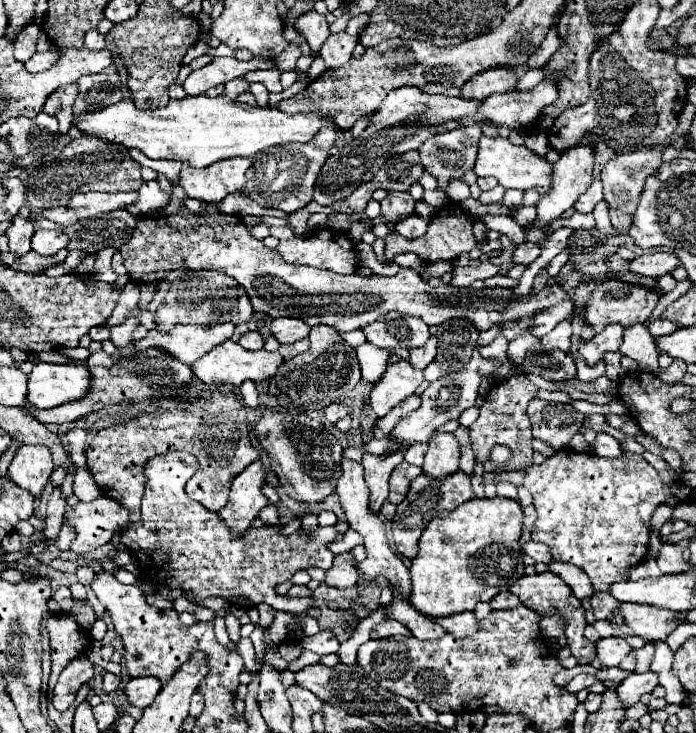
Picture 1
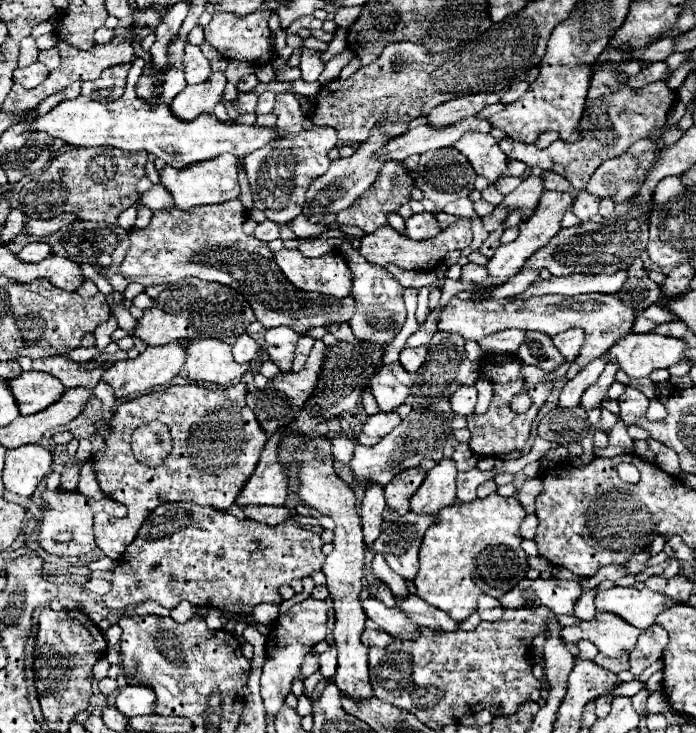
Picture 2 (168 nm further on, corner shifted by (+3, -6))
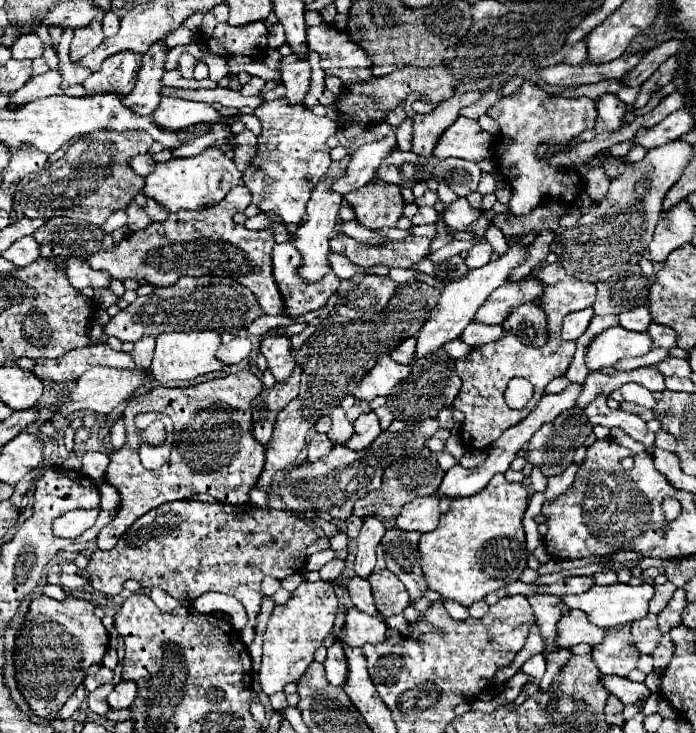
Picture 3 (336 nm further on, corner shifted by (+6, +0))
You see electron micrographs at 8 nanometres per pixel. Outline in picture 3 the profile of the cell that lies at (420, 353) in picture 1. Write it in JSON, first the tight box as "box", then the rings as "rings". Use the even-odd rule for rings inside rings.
{"box":[391,338,415,364],"rings":[[[409,338],[409,342],[403,342],[401,346],[397,346],[397,350],[393,350],[391,358],[399,364],[411,364],[415,354],[415,338]]]}

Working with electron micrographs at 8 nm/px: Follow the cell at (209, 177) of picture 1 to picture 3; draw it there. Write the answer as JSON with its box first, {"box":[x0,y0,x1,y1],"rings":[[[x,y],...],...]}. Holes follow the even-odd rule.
{"box":[141,148,243,212],"rings":[[[209,148],[191,158],[171,158],[169,162],[157,164],[155,170],[145,178],[145,186],[141,192],[165,206],[169,212],[179,212],[213,206],[221,202],[233,186],[239,184],[243,184],[243,174],[235,168],[233,160],[221,154],[217,148]]]}

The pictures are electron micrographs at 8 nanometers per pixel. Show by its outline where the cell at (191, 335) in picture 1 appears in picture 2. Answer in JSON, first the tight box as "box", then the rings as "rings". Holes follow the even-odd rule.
{"box":[102,338,188,398],"rings":[[[188,338],[176,340],[172,344],[164,344],[164,346],[148,346],[142,354],[138,354],[136,358],[128,358],[128,360],[120,360],[114,362],[104,374],[102,380],[108,382],[114,388],[116,398],[122,396],[130,396],[130,394],[142,394],[152,390],[154,386],[162,386],[162,384],[170,384],[174,380],[174,376],[178,376],[180,368],[186,362],[186,348],[188,348]]]}

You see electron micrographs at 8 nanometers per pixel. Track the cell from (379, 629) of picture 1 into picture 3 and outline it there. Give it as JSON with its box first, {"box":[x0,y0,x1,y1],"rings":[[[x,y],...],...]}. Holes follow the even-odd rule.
{"box":[337,608,387,648],"rings":[[[349,608],[345,626],[337,634],[337,640],[345,642],[347,646],[353,646],[353,648],[363,648],[365,644],[383,642],[385,632],[387,632],[387,626],[385,626],[383,616],[379,616],[379,614],[371,616],[357,608]]]}

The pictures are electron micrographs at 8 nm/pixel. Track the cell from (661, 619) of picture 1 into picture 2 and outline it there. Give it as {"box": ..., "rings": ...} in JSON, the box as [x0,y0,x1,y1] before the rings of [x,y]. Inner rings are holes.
{"box":[562,612,638,656],"rings":[[[598,612],[592,620],[562,630],[564,640],[576,642],[580,638],[586,638],[594,642],[604,656],[620,656],[622,652],[632,652],[636,648],[638,636],[638,628],[612,612]]]}

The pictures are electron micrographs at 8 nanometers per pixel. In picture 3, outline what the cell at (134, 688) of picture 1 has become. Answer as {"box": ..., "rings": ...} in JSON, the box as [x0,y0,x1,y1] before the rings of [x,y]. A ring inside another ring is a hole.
{"box":[107,682,137,710],"rings":[[[119,682],[115,686],[115,690],[107,696],[107,704],[113,710],[123,710],[123,708],[129,708],[133,704],[135,696],[137,696],[137,684],[135,682]]]}

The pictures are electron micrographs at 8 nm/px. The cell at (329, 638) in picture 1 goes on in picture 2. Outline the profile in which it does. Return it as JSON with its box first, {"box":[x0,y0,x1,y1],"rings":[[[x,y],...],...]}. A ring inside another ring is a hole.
{"box":[320,648,336,678],"rings":[[[328,648],[326,652],[320,654],[320,672],[324,678],[334,676],[336,672],[336,650],[334,648]]]}

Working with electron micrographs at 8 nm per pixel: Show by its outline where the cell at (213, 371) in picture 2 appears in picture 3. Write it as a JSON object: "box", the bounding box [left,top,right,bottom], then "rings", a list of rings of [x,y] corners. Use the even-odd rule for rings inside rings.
{"box":[151,330,225,384],"rings":[[[203,330],[203,332],[171,332],[171,334],[159,334],[157,336],[157,346],[153,352],[153,362],[151,362],[151,374],[157,382],[165,384],[169,380],[193,380],[201,374],[223,370],[225,366],[217,362],[215,352],[221,344],[221,336],[213,330]]]}

